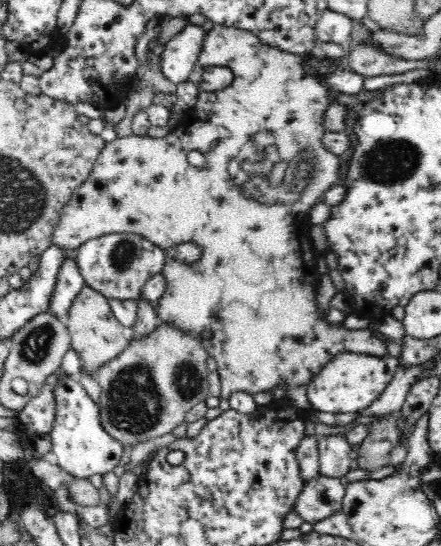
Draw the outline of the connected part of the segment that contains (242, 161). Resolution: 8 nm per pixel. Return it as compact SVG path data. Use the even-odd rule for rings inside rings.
M214 25L212 30L206 33L204 44L202 44L202 52L198 56L198 61L194 63L194 68L188 77L188 81L202 84L202 76L208 67L224 66L229 68L233 73L232 84L221 88L220 90L201 90L198 96L197 104L188 112L189 119L180 121L177 126L166 136L162 138L150 138L147 135L132 135L118 137L116 140L106 143L106 146L100 151L90 174L87 179L78 185L70 195L65 207L61 210L60 218L54 225L52 231L52 246L64 250L76 250L87 240L112 234L112 233L134 233L153 242L159 248L167 251L174 246L188 244L192 242L200 249L200 257L198 260L186 263L176 259L174 256L166 258L162 276L166 281L164 294L157 300L155 305L155 315L158 324L167 324L172 328L177 328L180 332L185 332L189 336L198 336L201 344L207 352L207 356L214 358L216 361L217 372L221 382L220 397L228 398L234 391L245 391L248 395L254 395L256 392L268 390L282 380L287 382L291 388L293 386L307 385L309 380L322 368L333 356L339 355L341 352L355 352L373 356L374 358L386 358L389 356L387 343L374 336L370 328L349 330L349 329L332 329L332 324L326 324L325 315L320 319L320 315L316 315L314 307L314 298L316 298L315 286L318 284L320 274L316 270L318 257L312 253L310 246L299 248L298 238L301 234L308 234L308 228L311 224L308 220L308 209L316 202L320 202L322 193L334 184L338 184L338 156L332 152L328 152L321 145L321 136L324 127L321 125L321 117L324 116L326 108L330 106L332 100L328 97L328 88L319 78L312 76L309 72L305 72L305 68L301 66L303 61L302 55L282 52L277 48L263 44L254 34L239 30L234 27L226 27L222 25ZM192 150L202 152L206 157L205 163L201 167L194 167L188 163L188 154Z

